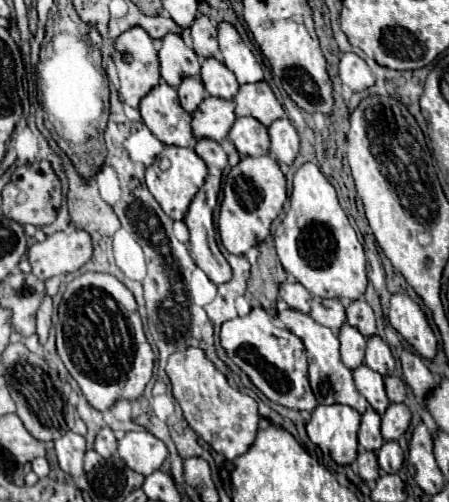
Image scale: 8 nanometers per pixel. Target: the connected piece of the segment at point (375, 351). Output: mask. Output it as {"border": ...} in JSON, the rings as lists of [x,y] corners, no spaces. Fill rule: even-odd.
{"border":[[[374,334],[374,336],[368,336],[364,364],[370,366],[372,370],[376,370],[376,372],[382,374],[382,376],[394,372],[394,358],[392,358],[392,352],[390,352],[388,344],[386,344],[380,336],[376,336],[376,334]]]}

